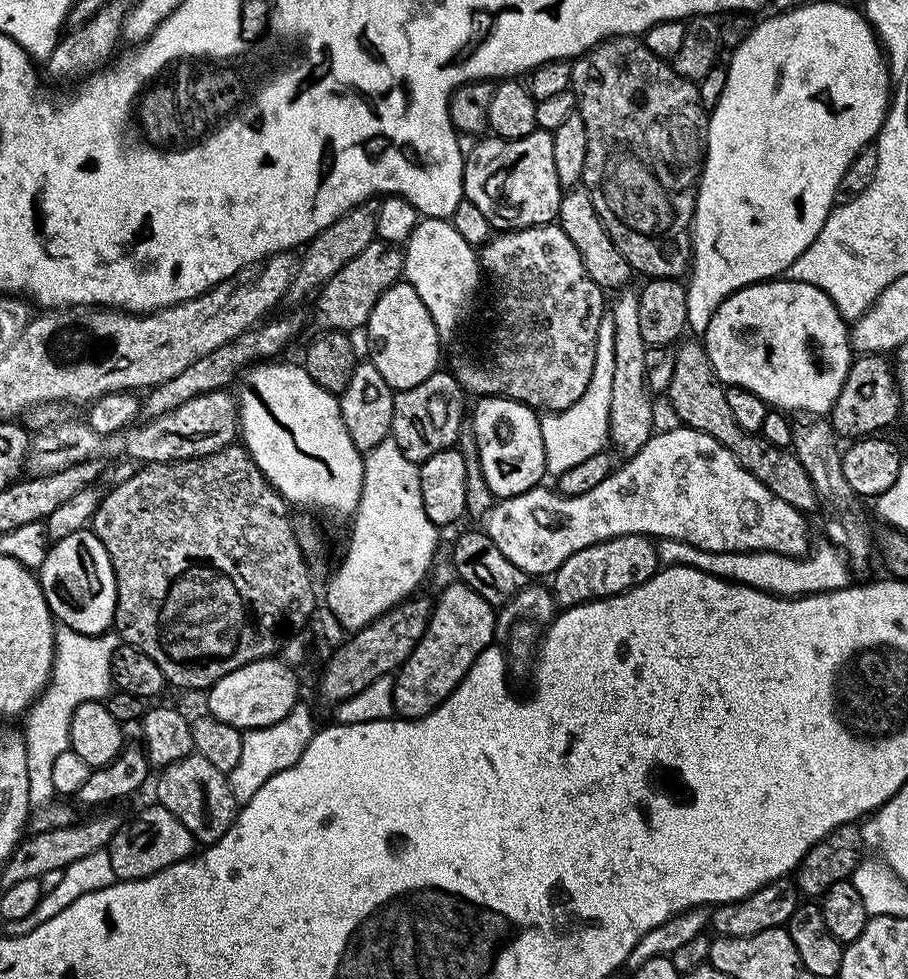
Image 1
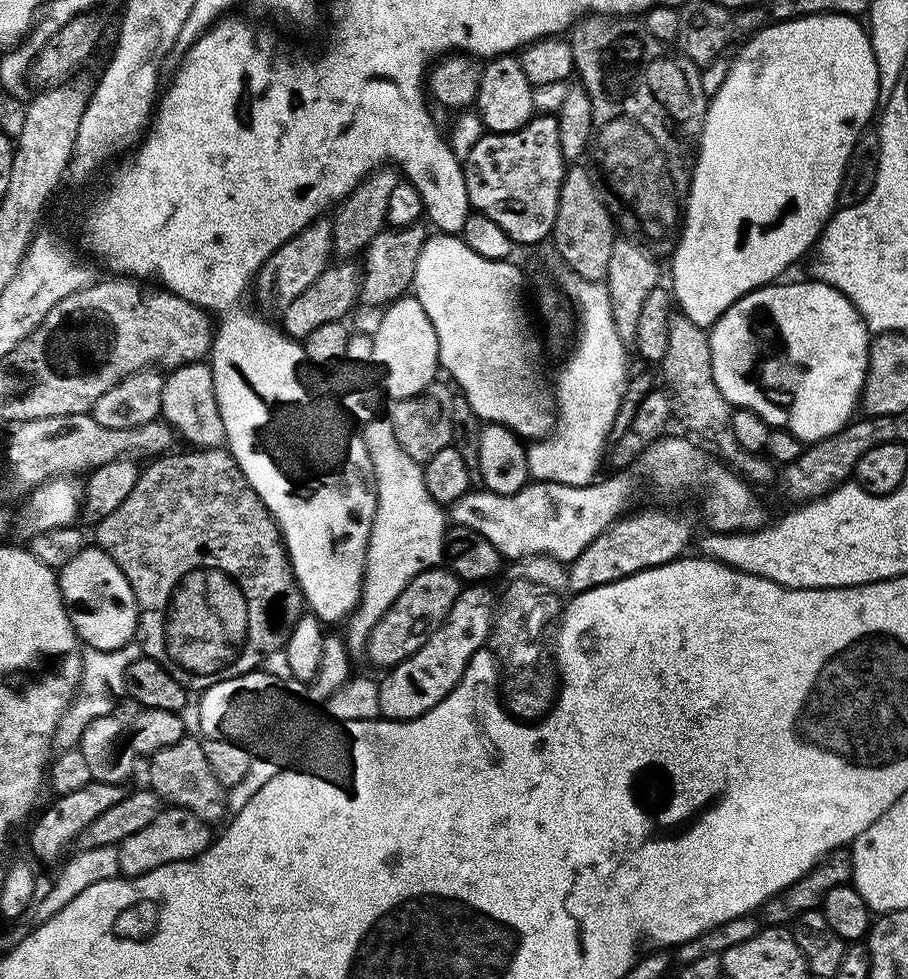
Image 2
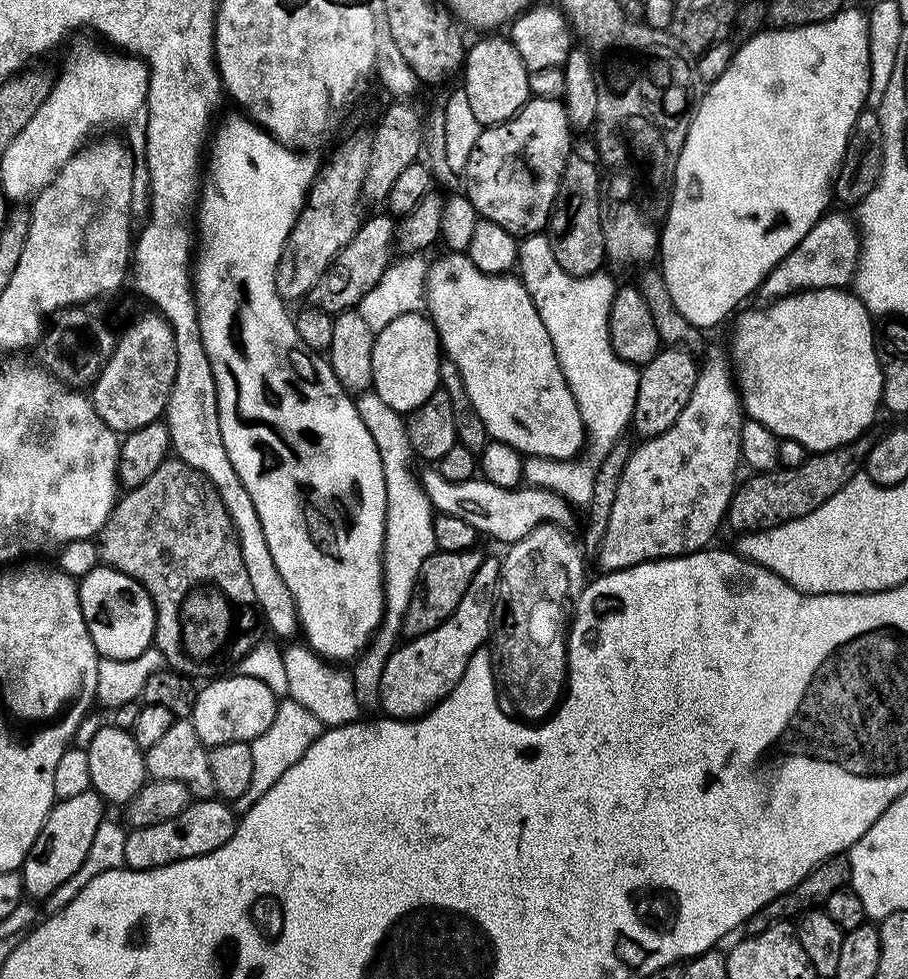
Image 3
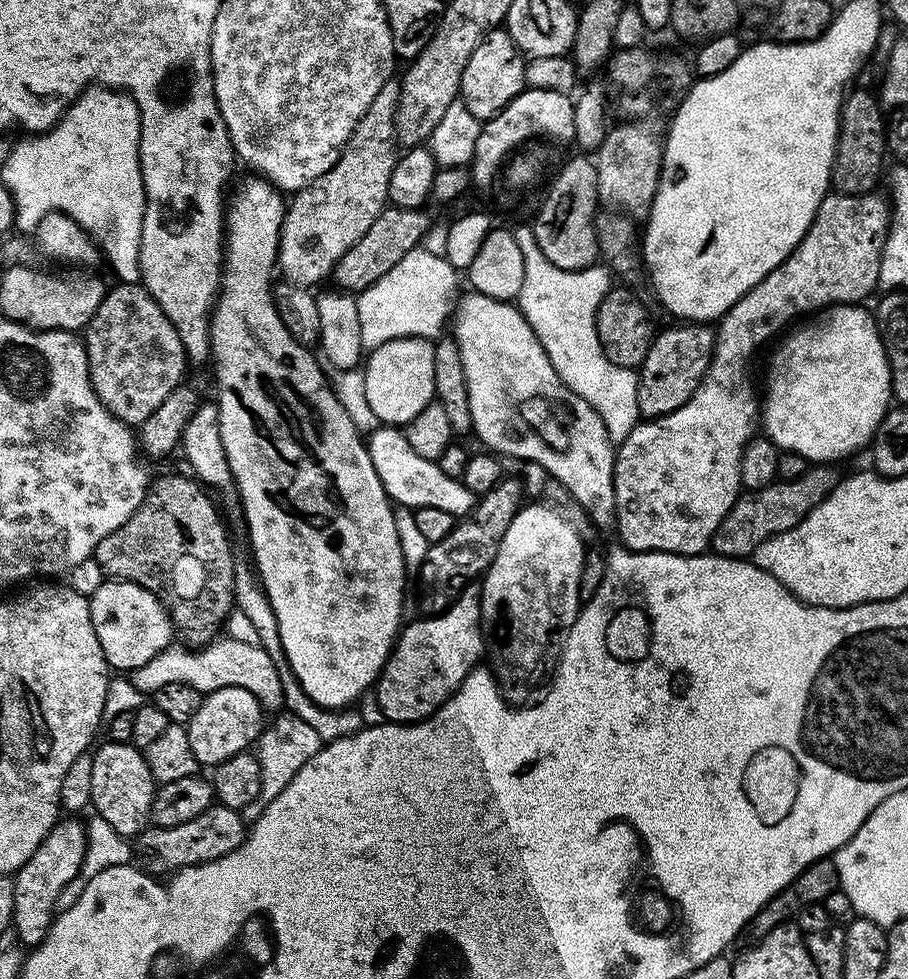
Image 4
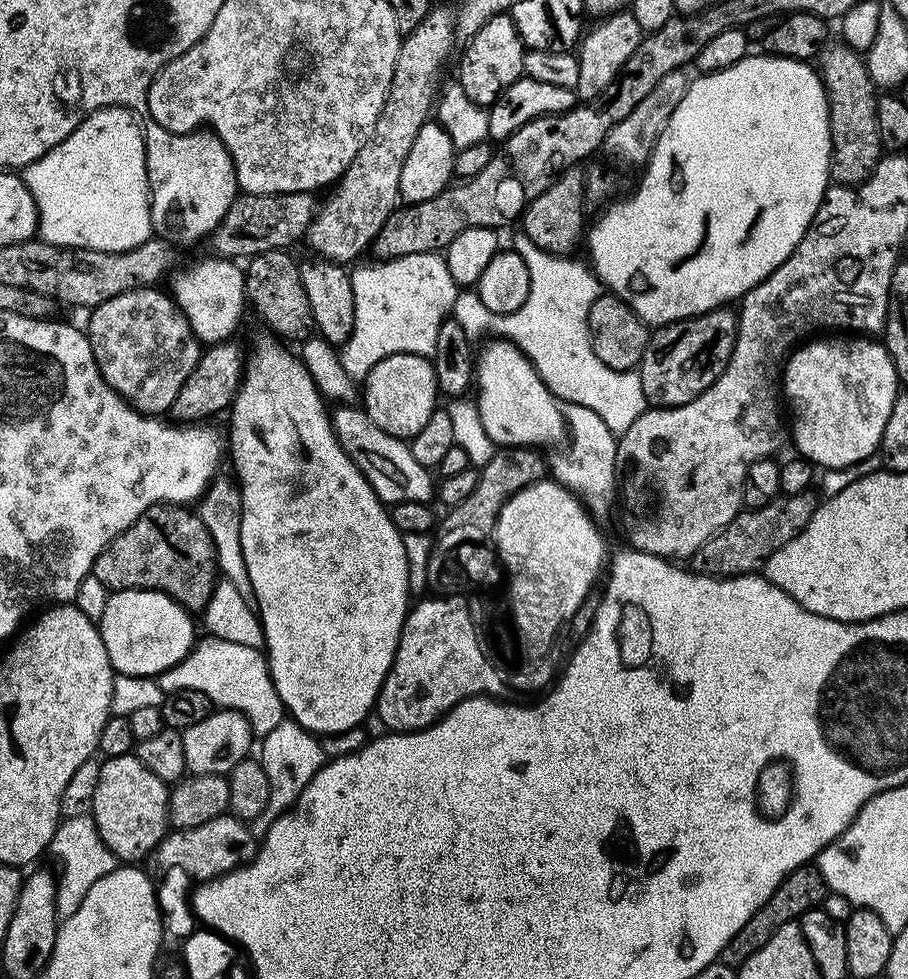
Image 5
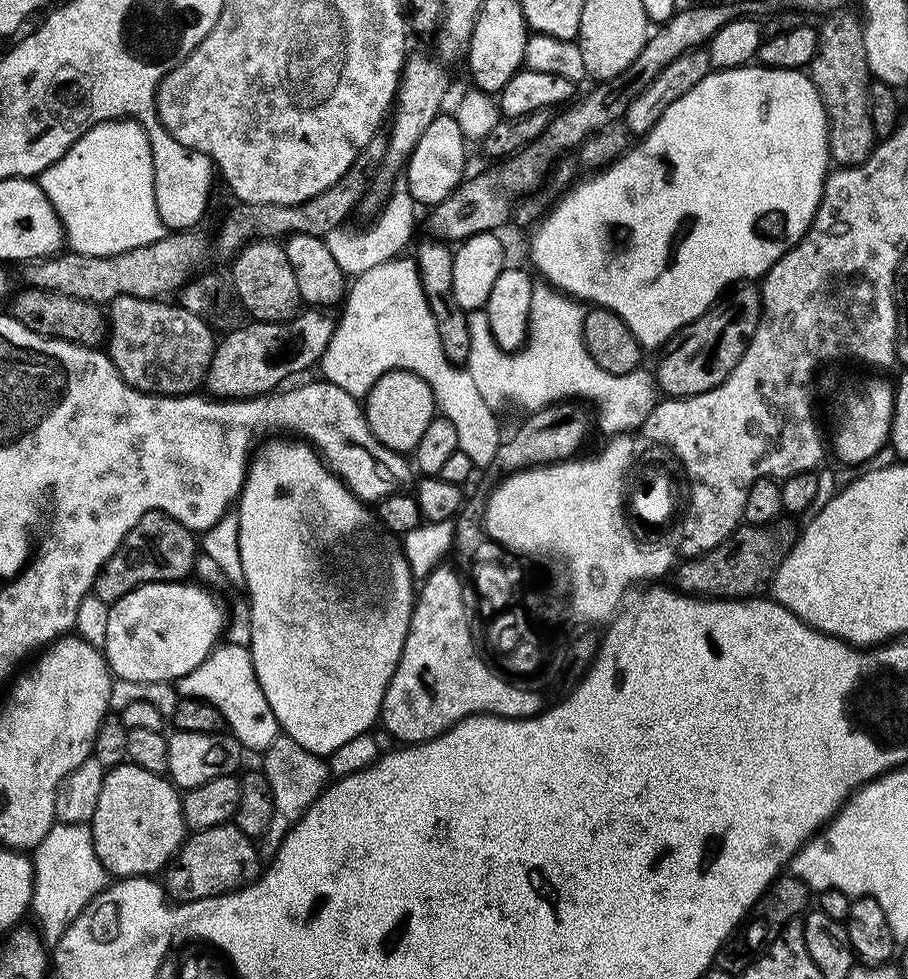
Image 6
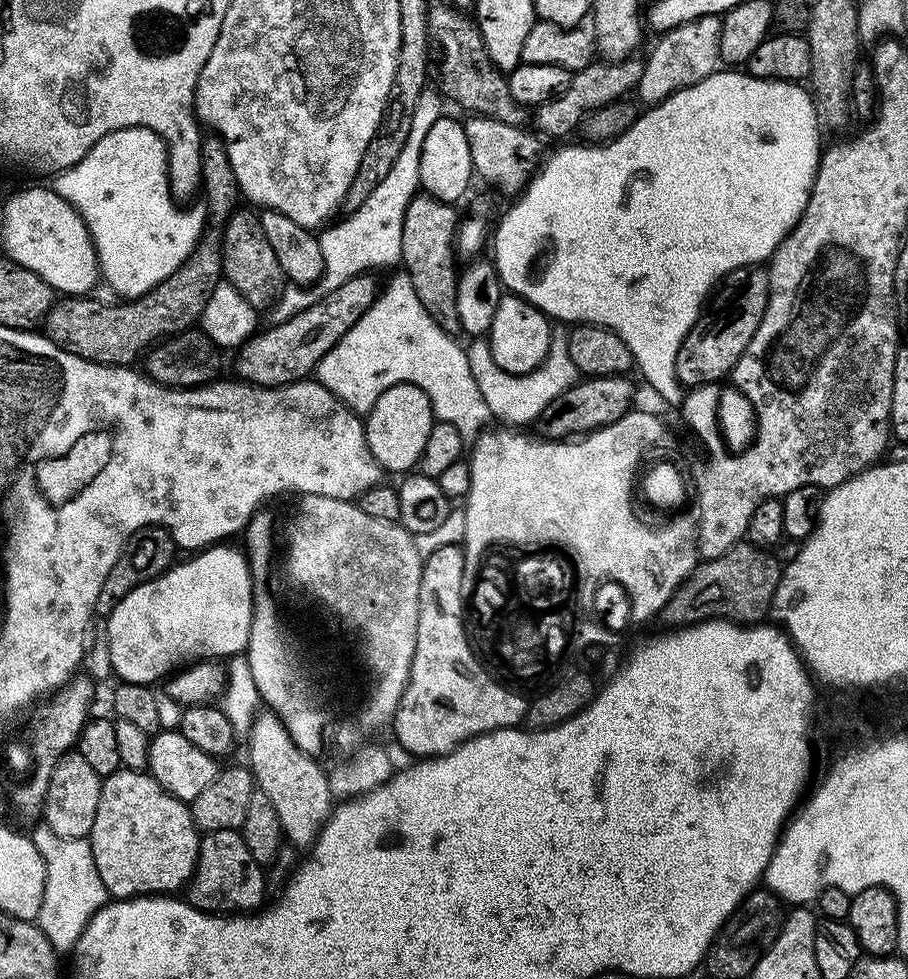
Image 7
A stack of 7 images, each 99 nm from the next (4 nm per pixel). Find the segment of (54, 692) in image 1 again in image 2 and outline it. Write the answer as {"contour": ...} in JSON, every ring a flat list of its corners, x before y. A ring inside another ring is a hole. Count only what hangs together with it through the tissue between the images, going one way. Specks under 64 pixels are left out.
{"contour":[[133,642,122,646,118,650,98,650,97,648,88,648,84,652,84,665,80,675,80,687,77,688,75,696,72,697,68,708,62,714,58,722,58,730,54,730,52,735,53,749,65,752,79,745,82,733,85,732,86,726,94,718,111,716,114,706,125,695,126,674,130,670,132,663,141,656,139,643]]}

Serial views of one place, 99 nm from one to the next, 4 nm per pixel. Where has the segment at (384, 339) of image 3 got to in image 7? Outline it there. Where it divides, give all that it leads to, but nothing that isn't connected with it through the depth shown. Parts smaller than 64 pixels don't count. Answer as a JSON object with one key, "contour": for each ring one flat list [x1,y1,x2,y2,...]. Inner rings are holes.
{"contour":[[410,384,390,386,366,413,364,433,370,446,370,454,374,454,374,458,385,473,411,473,420,463,420,455,422,449,426,447,426,437,430,434,433,423,431,398,418,386]]}

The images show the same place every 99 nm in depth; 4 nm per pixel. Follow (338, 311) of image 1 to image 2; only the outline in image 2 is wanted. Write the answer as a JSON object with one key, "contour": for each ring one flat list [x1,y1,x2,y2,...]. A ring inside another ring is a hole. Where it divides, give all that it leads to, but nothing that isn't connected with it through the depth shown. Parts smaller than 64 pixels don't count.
{"contour":[[423,223,411,224,405,228,385,227,384,231,374,234,362,253,360,268,360,299,365,308,383,309,394,300,400,299,412,287,414,266,418,266,418,254,427,242,430,232]]}

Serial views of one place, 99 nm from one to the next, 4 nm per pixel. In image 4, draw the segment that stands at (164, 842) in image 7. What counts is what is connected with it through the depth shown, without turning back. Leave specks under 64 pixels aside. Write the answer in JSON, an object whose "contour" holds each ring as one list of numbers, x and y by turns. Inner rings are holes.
{"contour":[[108,740,100,749,91,753,92,768,91,811,106,818,118,834,134,838,149,827,152,814,152,799,158,787,158,781,150,774,150,766,144,760,144,753,131,742]]}

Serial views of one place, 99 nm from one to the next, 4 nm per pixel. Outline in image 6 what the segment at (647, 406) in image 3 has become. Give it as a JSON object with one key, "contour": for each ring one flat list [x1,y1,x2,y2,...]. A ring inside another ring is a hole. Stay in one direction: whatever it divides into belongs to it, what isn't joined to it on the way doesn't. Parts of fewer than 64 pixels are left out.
{"contour":[[740,286,729,291,694,322,677,330,664,345,665,356,654,367,657,389,668,398,697,396,714,390,714,386,721,384,734,366,738,366,748,340,754,338,754,330,758,330,759,321,759,287]]}

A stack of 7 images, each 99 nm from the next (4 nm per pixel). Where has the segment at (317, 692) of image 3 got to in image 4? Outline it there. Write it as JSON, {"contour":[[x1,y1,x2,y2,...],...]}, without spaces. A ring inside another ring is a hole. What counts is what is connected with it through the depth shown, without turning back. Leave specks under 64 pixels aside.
{"contour":[[243,562,237,563,236,573,234,574,234,588,236,594,234,597,235,607,238,612,248,619,250,627,256,631,255,639,258,641,261,648,266,650,266,654,270,654,270,658,274,662,274,666,278,670,278,674,282,678,282,690,284,691,284,708,289,713,298,718,302,718,302,722,308,723,313,730,318,734,321,742,337,740,338,738,346,738,350,734,360,731,365,727,360,717,359,711,355,707,349,706,343,710,334,708,323,708,318,706,310,699,309,696,302,690,302,686,298,682,298,678,293,674,292,668,288,665,286,654,282,650,282,642,278,634,278,622,274,618,274,610,270,606,268,596,260,587,259,579,253,572,251,567,248,568]]}

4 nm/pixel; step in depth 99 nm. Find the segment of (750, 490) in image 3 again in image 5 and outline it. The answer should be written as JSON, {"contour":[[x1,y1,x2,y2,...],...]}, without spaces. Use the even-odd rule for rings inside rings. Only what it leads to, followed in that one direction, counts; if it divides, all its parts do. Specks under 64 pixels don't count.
{"contour":[[811,491,793,496,783,494,761,508,740,511,723,530,717,532,690,557,691,571,701,576,750,576,759,573,764,561,790,542,816,513,818,500]]}

